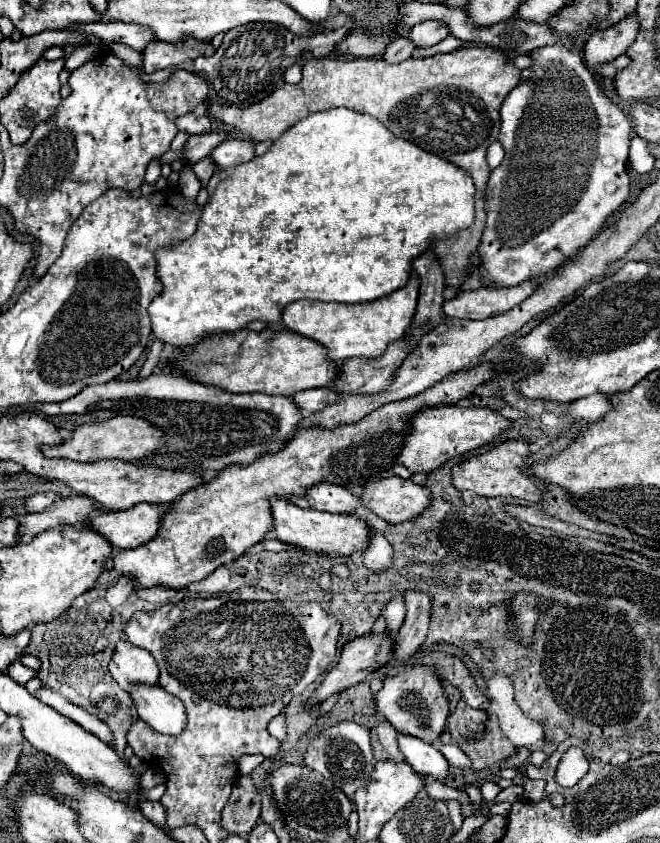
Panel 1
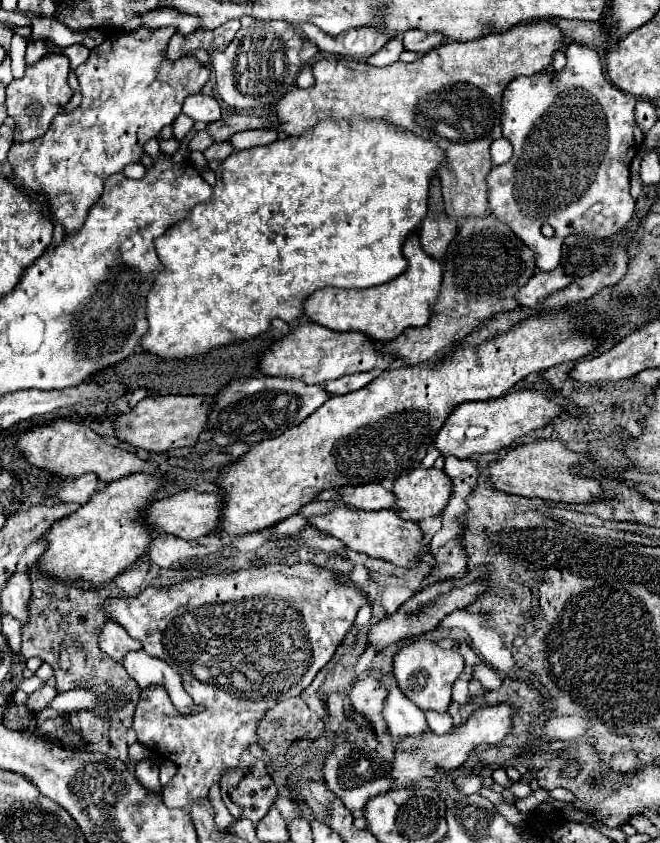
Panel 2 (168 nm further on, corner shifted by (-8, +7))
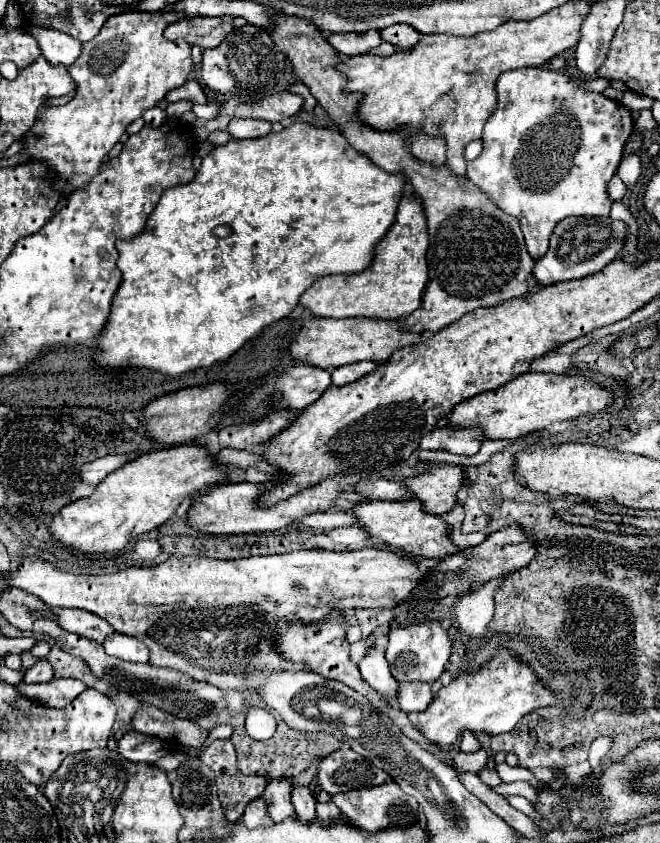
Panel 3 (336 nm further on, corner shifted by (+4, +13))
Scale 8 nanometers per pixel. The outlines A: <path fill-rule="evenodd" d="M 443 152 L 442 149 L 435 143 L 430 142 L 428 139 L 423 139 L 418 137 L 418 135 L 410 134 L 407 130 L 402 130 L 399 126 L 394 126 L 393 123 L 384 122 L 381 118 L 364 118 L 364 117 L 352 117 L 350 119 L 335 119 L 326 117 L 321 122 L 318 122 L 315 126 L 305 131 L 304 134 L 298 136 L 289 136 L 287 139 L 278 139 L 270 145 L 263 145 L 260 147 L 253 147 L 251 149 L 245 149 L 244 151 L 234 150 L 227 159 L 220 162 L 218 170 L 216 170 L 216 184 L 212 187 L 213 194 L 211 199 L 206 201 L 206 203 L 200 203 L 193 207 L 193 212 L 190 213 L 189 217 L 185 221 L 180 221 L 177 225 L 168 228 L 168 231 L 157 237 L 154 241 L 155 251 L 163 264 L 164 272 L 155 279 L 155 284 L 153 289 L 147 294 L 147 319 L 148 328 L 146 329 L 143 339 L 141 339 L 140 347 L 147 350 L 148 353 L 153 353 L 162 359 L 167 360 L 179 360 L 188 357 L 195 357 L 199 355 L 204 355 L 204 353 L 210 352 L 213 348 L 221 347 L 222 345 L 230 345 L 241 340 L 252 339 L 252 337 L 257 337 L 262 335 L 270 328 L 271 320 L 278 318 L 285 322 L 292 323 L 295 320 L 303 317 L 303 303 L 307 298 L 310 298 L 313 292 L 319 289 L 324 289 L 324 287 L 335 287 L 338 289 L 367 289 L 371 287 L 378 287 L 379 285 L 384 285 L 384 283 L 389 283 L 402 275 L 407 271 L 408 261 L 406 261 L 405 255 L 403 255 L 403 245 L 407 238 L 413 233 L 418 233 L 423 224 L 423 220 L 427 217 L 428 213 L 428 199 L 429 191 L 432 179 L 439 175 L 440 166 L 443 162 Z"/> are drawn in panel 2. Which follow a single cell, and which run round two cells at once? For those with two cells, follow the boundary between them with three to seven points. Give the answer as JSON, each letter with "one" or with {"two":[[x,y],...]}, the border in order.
{"A":"one"}

